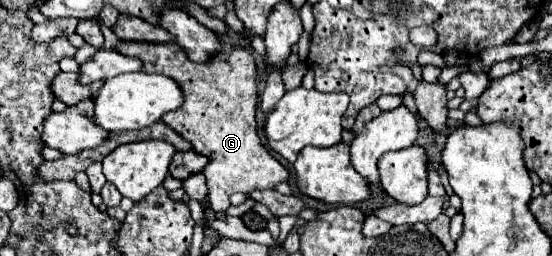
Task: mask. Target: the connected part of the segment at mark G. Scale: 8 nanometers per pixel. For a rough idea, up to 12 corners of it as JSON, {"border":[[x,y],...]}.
{"border":[[123,40],[143,72],[175,80],[161,116],[209,158],[209,206],[289,172],[259,142],[257,66],[223,46],[191,62],[173,42]]}

